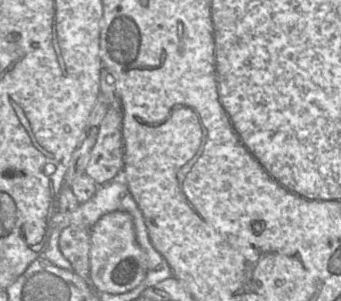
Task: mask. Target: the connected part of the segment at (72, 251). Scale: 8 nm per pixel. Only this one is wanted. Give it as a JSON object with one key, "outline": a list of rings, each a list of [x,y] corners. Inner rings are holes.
{"outline":[[[70,224],[61,230],[58,245],[63,256],[71,263],[72,270],[88,280],[90,268],[90,229],[85,225]]]}

